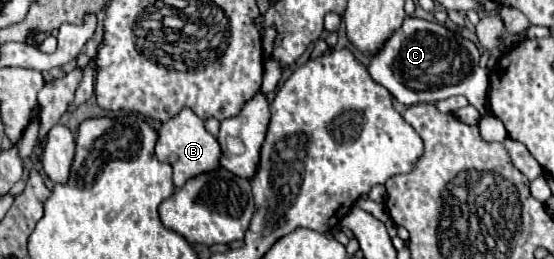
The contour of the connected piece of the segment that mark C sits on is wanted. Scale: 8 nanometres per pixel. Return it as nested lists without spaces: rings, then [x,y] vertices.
[[[407,16],[403,26],[385,42],[383,50],[379,50],[371,58],[367,70],[377,84],[387,88],[393,98],[405,106],[421,102],[439,102],[449,96],[463,94],[469,104],[475,106],[481,116],[485,116],[489,112],[489,74],[487,70],[479,68],[479,56],[479,48],[471,40],[463,38],[459,32],[451,32],[443,24]]]

